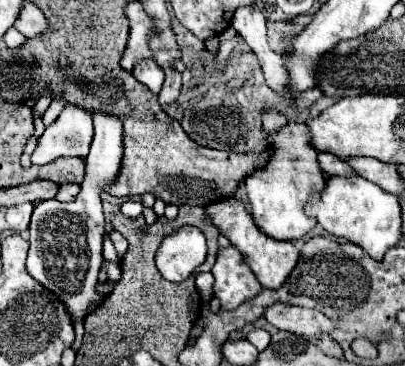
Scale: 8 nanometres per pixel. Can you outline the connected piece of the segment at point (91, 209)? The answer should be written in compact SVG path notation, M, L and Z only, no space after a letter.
M93 111L95 137L91 151L85 159L85 179L81 183L81 193L71 203L59 203L55 199L43 201L35 207L31 217L31 239L27 271L49 291L53 291L69 309L73 321L85 319L101 301L95 291L97 275L101 269L101 243L103 243L103 201L101 195L109 185L115 183L121 161L123 161L123 123L117 115Z

